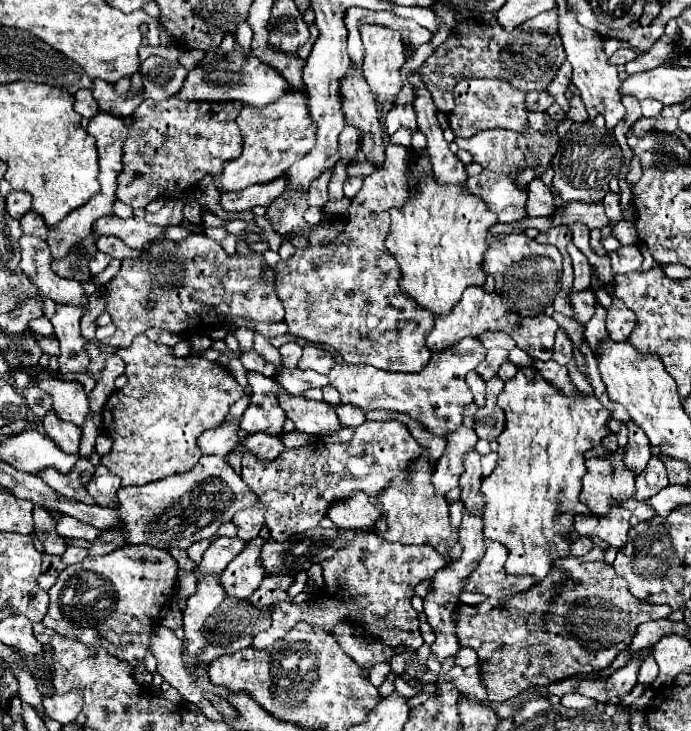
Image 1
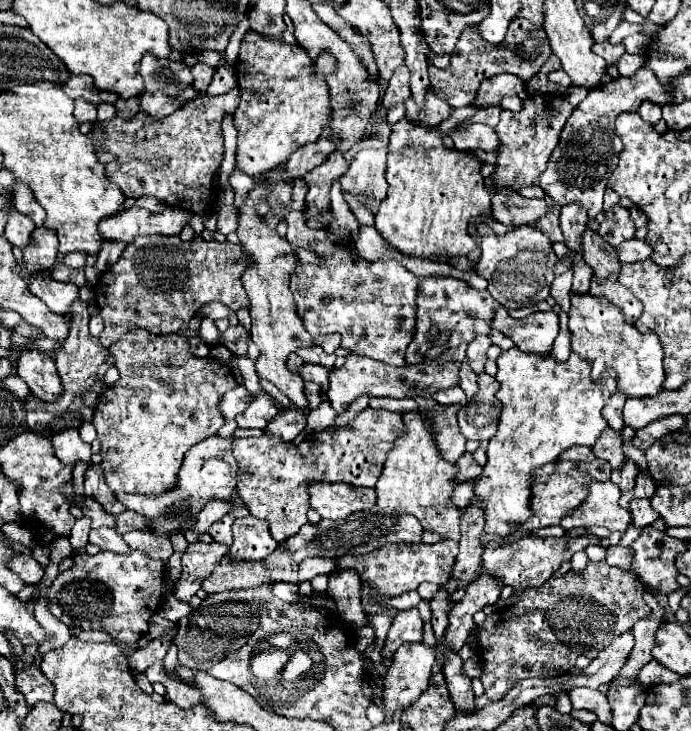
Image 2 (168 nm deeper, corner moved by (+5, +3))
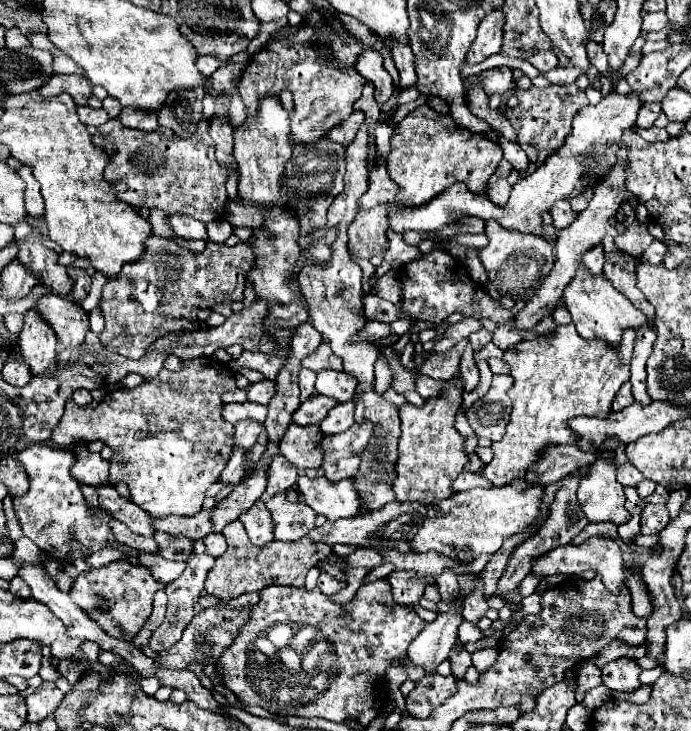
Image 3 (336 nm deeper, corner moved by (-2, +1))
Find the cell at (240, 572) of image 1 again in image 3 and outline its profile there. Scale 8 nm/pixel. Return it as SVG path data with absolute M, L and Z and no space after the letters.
M257 501L249 511L245 511L239 517L239 521L245 525L249 539L257 547L265 547L275 539L273 537L273 519L271 519L267 507L261 501Z

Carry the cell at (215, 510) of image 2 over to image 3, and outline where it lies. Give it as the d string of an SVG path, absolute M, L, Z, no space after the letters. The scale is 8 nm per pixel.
M233 451L225 469L219 477L223 488L215 496L216 502L221 502L238 486L239 481L243 479L243 463L245 463L245 453L247 451Z

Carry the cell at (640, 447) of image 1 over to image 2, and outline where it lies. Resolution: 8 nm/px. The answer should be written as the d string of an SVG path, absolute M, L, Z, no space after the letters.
M626 459L626 463L624 463L620 469L612 471L610 481L612 481L612 483L616 483L616 485L620 487L620 491L630 491L630 489L634 487L636 475L638 475L638 465L636 465L634 461Z

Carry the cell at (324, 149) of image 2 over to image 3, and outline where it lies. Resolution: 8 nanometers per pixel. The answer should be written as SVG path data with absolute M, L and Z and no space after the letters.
M355 111L355 113L343 121L343 123L340 123L337 127L333 127L333 129L328 131L326 137L331 142L339 143L343 145L343 147L347 147L347 145L353 141L353 137L356 136L361 123L363 123L363 113L361 113L361 111Z

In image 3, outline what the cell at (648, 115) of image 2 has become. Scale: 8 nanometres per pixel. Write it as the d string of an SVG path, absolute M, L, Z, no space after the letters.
M643 103L639 117L637 117L637 127L641 129L653 127L659 115L661 115L661 103Z

